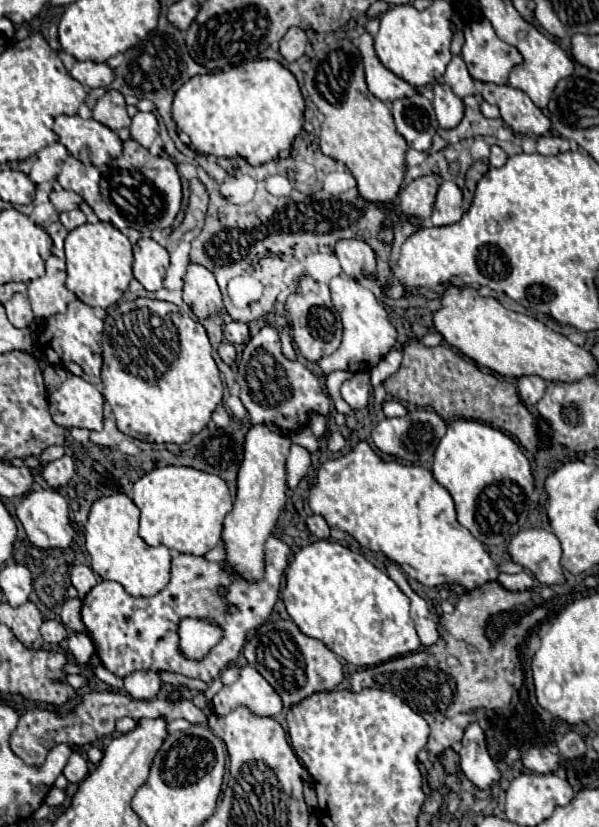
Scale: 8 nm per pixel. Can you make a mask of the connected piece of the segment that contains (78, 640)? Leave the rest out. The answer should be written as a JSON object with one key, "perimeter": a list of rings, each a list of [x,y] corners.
{"perimeter":[[[70,632],[68,646],[70,646],[70,652],[74,654],[78,664],[90,664],[92,656],[94,656],[94,644],[92,644],[92,640],[86,634]]]}

